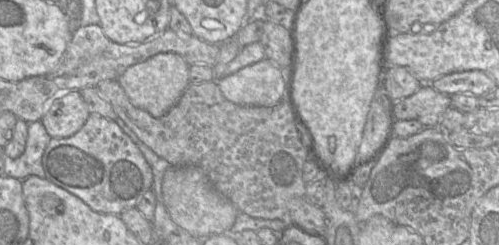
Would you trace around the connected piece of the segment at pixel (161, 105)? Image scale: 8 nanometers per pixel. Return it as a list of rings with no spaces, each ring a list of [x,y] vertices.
[[[158,53],[129,67],[118,78],[118,82],[133,106],[148,112],[154,118],[160,118],[176,105],[190,85],[189,68],[190,65],[176,53]]]

